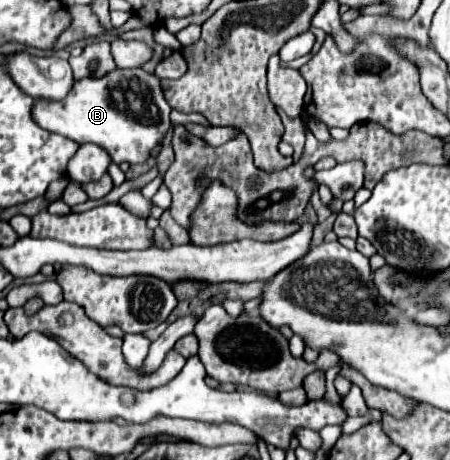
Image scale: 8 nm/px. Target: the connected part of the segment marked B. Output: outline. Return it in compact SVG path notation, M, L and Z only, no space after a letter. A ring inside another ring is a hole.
M115 69L101 79L79 79L73 85L73 91L63 101L37 101L33 107L33 119L47 131L73 139L75 143L95 143L103 147L115 163L143 165L149 161L151 151L163 141L167 131L171 129L169 121L171 107L163 97L159 79L149 75L143 69Z

